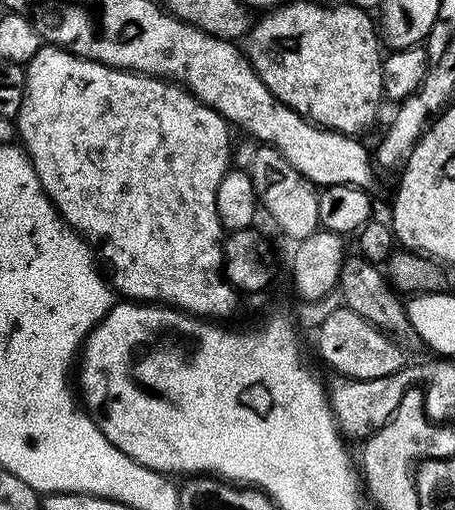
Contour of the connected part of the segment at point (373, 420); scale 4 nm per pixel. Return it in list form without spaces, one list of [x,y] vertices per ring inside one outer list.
[[[404,366],[393,374],[372,380],[352,380],[346,376],[336,375],[335,381],[329,384],[329,399],[331,412],[335,416],[335,423],[339,425],[340,433],[348,441],[365,441],[391,418],[402,396],[416,383],[415,379],[420,379],[420,376],[420,369],[410,366]]]

